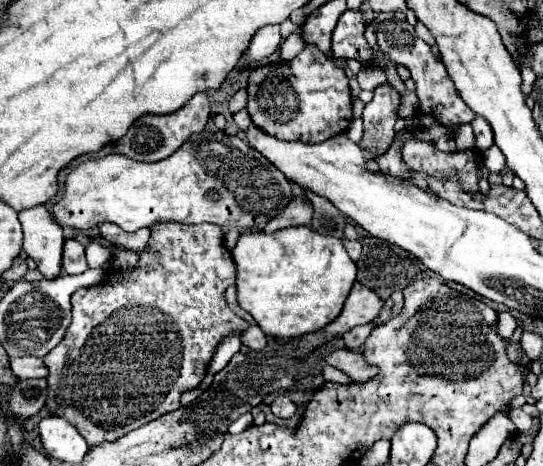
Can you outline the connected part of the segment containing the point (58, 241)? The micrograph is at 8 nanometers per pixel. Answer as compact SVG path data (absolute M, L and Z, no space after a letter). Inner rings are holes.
M36 205L36 207L24 209L18 213L18 217L20 217L22 229L24 229L24 251L28 253L28 257L32 257L36 261L38 271L46 279L56 279L62 273L62 247L64 247L62 227L52 221L52 215L46 209L46 205Z

